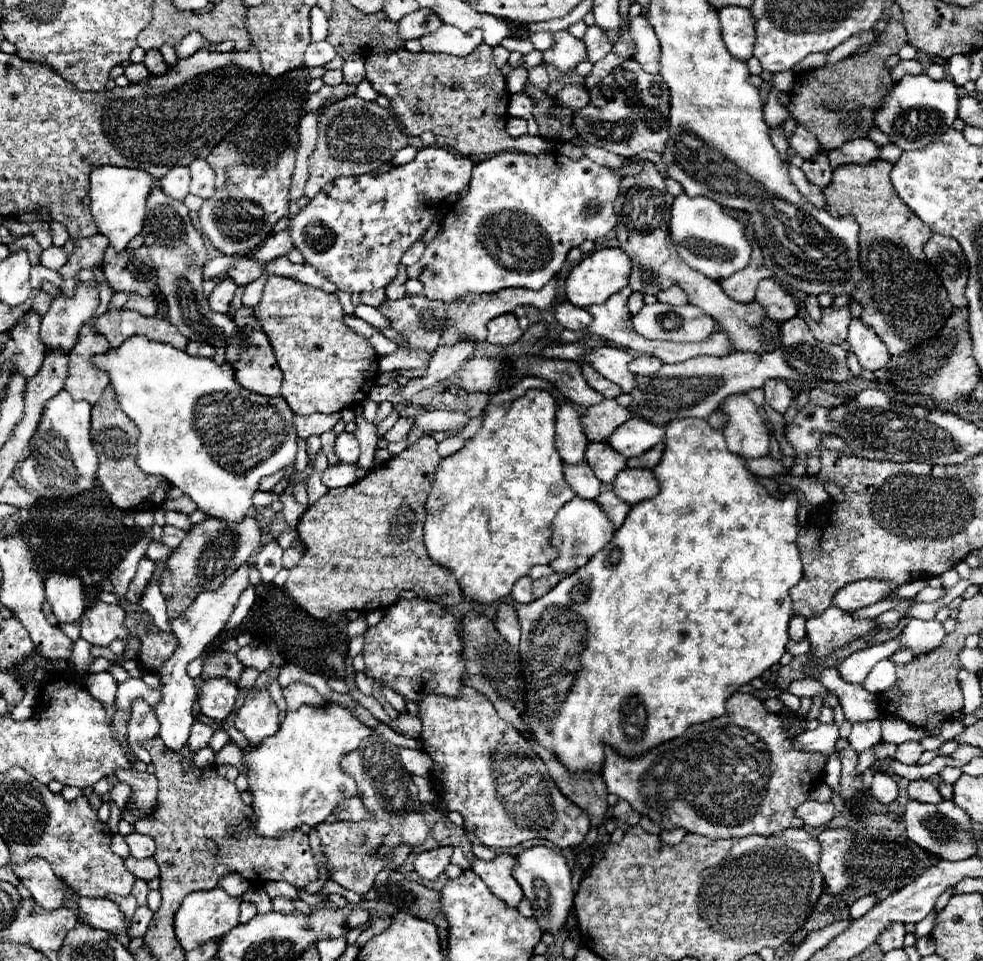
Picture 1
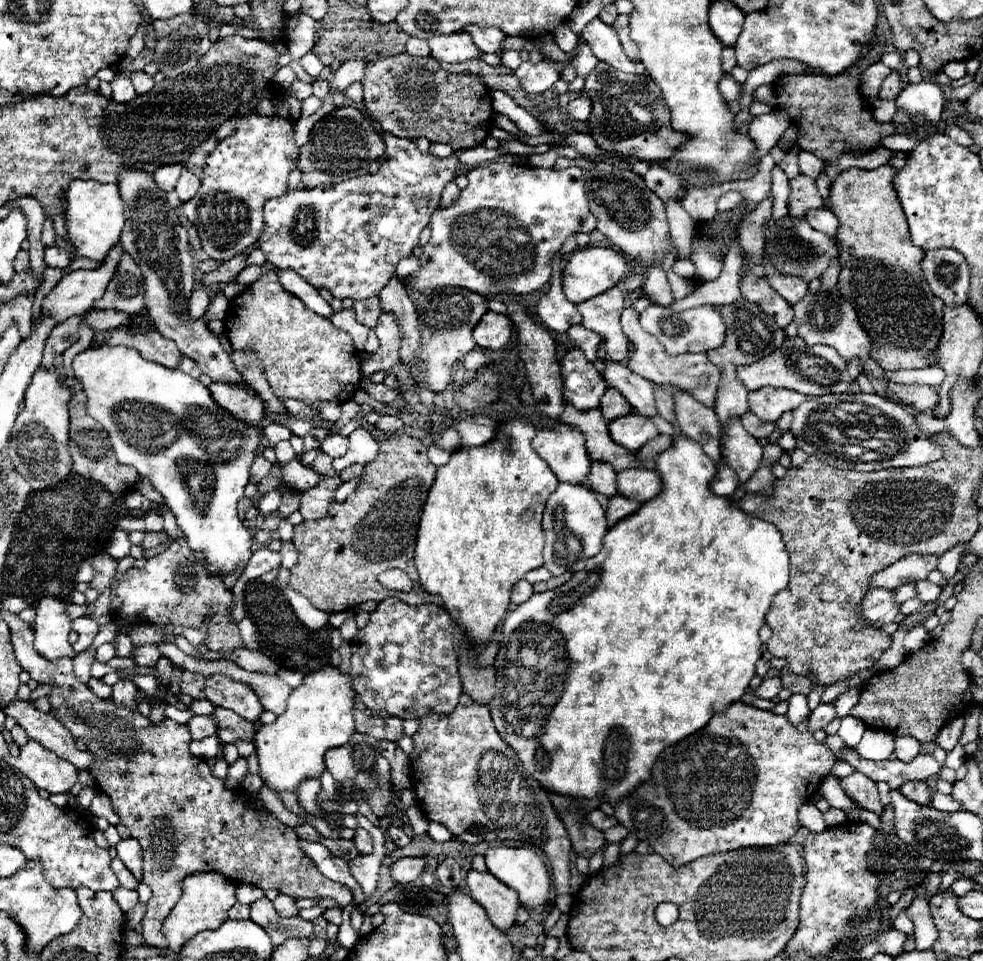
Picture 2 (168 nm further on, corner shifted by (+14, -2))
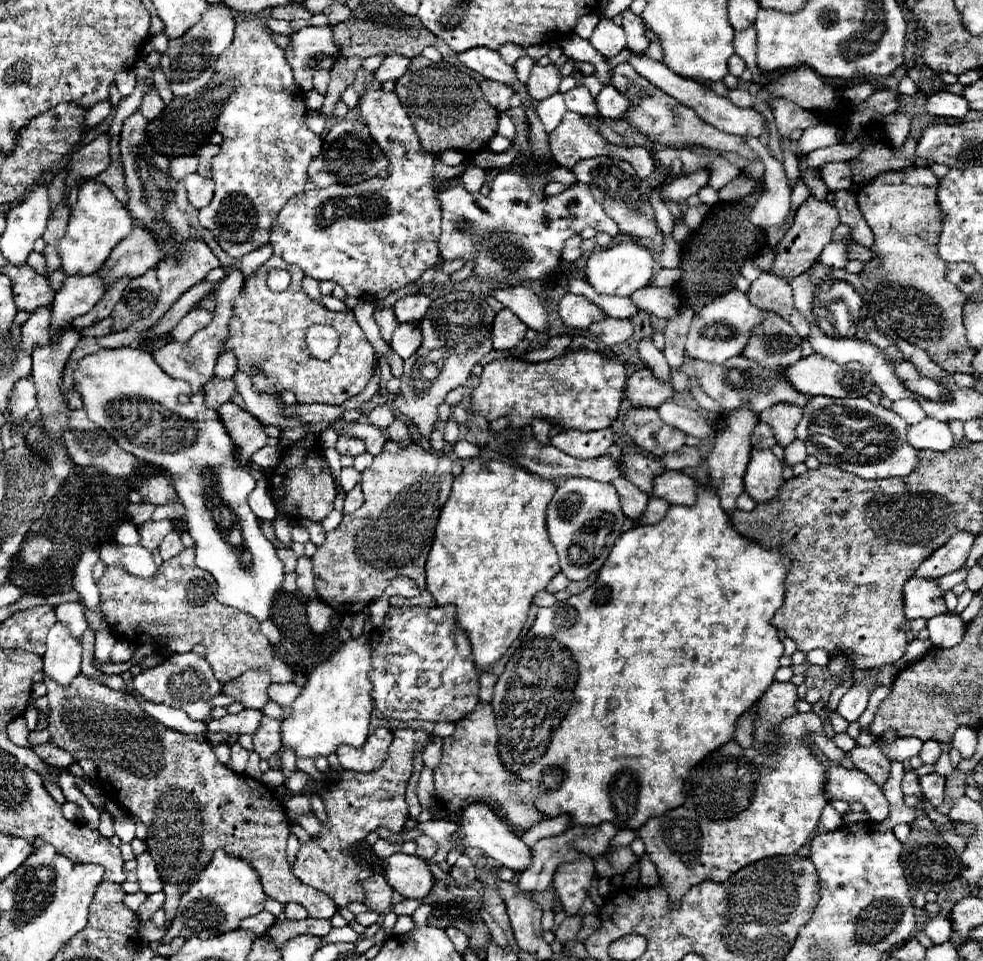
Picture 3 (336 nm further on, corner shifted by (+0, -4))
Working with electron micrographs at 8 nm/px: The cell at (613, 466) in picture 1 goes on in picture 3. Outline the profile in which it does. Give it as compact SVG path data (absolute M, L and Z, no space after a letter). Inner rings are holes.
M617 478L613 480L613 486L617 488L619 492L619 498L621 498L621 506L623 506L623 512L629 520L639 520L643 516L643 510L647 508L647 502L649 502L649 496L645 492L641 492L637 486L633 486L629 480L625 478Z

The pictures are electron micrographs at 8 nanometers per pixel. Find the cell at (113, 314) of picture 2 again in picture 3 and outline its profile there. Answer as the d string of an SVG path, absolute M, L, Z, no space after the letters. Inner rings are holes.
M105 318L101 322L95 322L87 330L83 330L83 336L105 336L105 334L111 332L111 324L113 324L111 318Z

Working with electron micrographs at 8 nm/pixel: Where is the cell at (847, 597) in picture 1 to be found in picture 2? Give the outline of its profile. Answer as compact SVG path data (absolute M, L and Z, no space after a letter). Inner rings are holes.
M905 556L897 560L897 564L875 572L869 578L869 588L885 588L893 590L897 586L917 582L917 580L927 580L929 572L937 568L937 556Z

